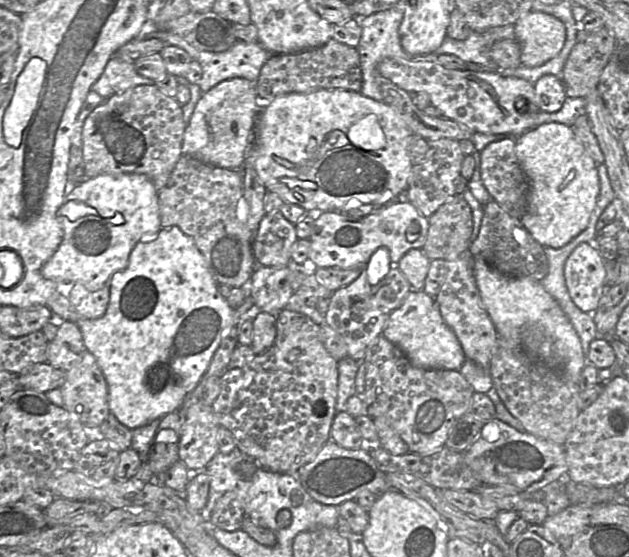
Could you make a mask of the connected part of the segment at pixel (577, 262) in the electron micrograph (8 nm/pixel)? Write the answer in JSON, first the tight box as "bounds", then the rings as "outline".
{"bounds":[564,243,607,314],"outline":[[[589,243],[579,244],[565,262],[564,277],[575,305],[593,314],[607,289],[606,270],[599,250]]]}

